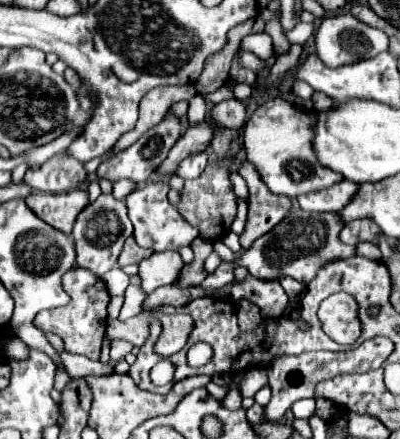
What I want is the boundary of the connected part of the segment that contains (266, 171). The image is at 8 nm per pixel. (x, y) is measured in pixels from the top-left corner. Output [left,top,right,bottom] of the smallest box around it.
[243,97,343,197]

